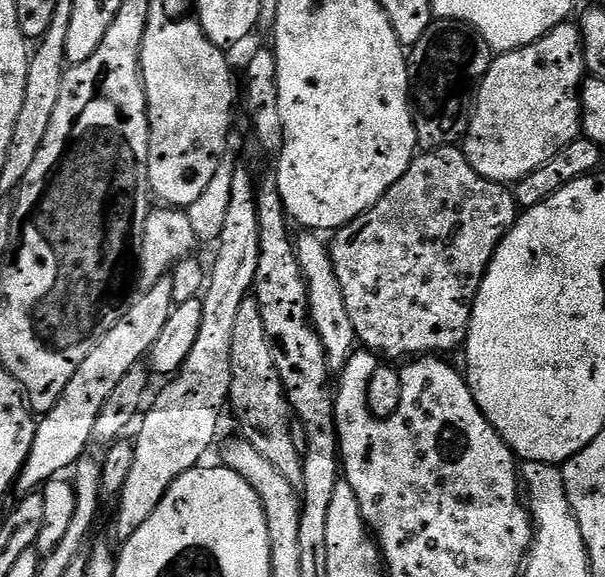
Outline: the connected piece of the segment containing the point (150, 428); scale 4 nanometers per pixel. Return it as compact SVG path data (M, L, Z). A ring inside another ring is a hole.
M242 164L236 165L225 228L221 228L215 263L209 266L209 277L201 295L201 332L197 332L197 344L193 344L193 352L189 352L178 374L168 381L171 383L156 396L151 411L149 406L138 423L139 435L133 438L133 468L129 468L129 480L125 480L125 488L121 488L117 499L116 543L130 540L133 532L137 532L137 528L141 528L141 524L157 512L157 504L165 500L165 492L173 488L182 474L200 465L206 459L203 457L207 449L215 442L219 417L223 410L225 414L231 396L233 323L237 321L241 304L252 293L261 260L258 196L259 187L254 172Z

